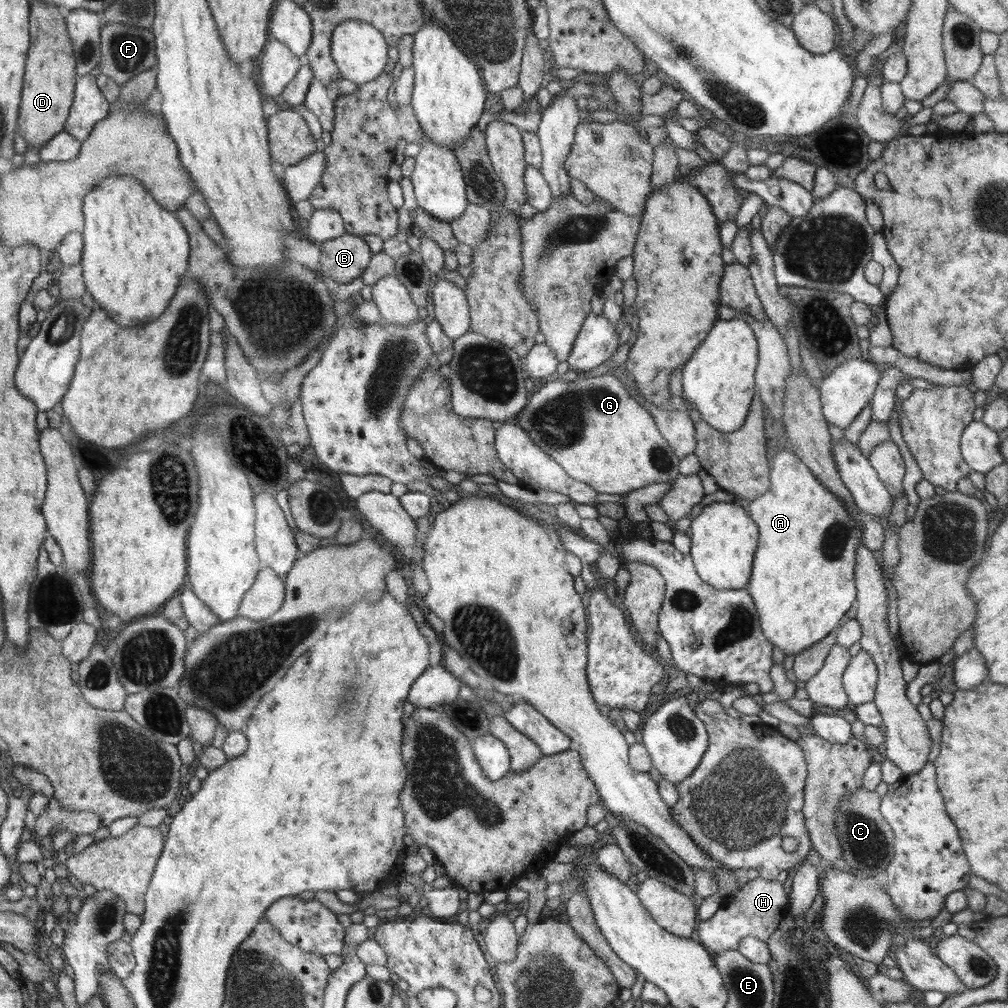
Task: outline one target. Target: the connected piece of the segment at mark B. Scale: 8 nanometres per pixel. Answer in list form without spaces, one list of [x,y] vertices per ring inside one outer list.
[[[346,233],[321,243],[320,248],[320,274],[333,284],[350,284],[360,277],[373,255],[363,237]]]

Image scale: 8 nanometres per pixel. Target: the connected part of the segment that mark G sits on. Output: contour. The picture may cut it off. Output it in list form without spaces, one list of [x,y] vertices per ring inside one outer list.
[[[606,373],[600,376],[583,377],[582,375],[576,375],[572,382],[566,382],[567,379],[550,379],[552,382],[548,382],[546,386],[542,386],[538,392],[534,390],[532,396],[529,395],[528,405],[520,412],[516,424],[520,428],[523,428],[532,439],[532,442],[536,443],[548,456],[551,456],[556,462],[560,463],[560,466],[572,477],[574,480],[589,484],[597,493],[600,494],[628,494],[629,492],[638,490],[646,485],[659,482],[673,482],[673,480],[679,475],[679,461],[676,453],[672,450],[672,447],[668,444],[668,441],[661,435],[655,423],[654,417],[650,415],[648,410],[645,410],[630,397],[630,394],[626,390],[622,380],[618,379],[610,373]]]

